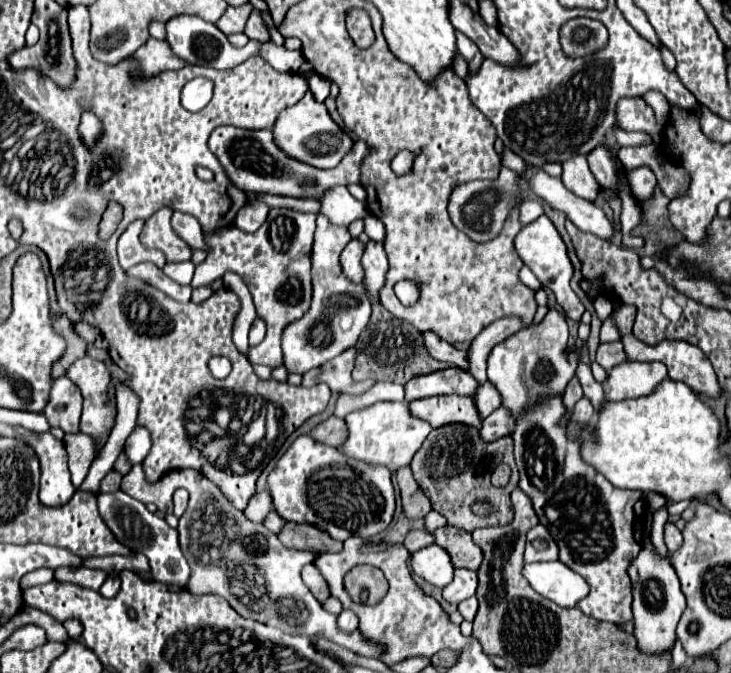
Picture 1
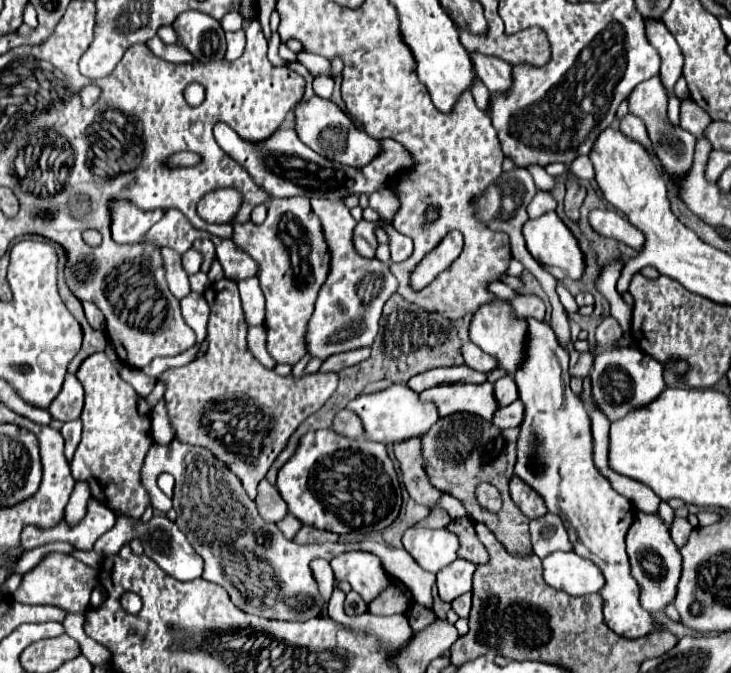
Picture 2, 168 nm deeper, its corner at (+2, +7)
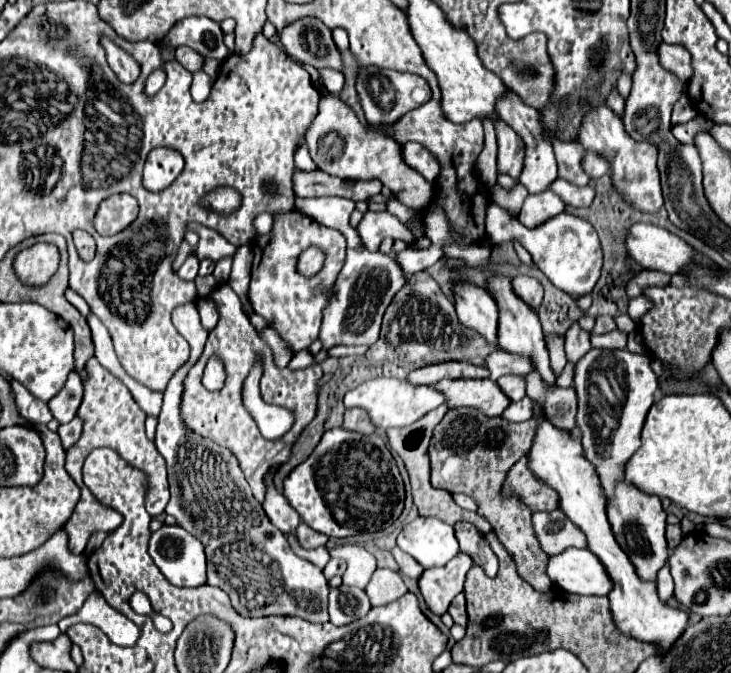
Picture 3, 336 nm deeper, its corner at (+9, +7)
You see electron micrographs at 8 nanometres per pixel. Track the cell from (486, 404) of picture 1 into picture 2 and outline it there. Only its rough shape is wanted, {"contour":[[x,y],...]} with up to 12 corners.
{"contour":[[513,377],[495,383],[499,407],[519,399]]}

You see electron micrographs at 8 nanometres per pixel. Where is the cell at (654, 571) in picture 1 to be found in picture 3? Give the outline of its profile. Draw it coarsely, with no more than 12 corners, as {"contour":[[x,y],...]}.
{"contour":[[590,349],[576,427],[638,577],[670,555],[658,497],[626,483],[658,377],[650,357]]}

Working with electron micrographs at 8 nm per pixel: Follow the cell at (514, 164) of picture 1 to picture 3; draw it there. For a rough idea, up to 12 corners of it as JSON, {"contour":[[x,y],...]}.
{"contour":[[556,179],[550,191],[572,207],[588,207],[594,199],[592,187],[576,187]]}

